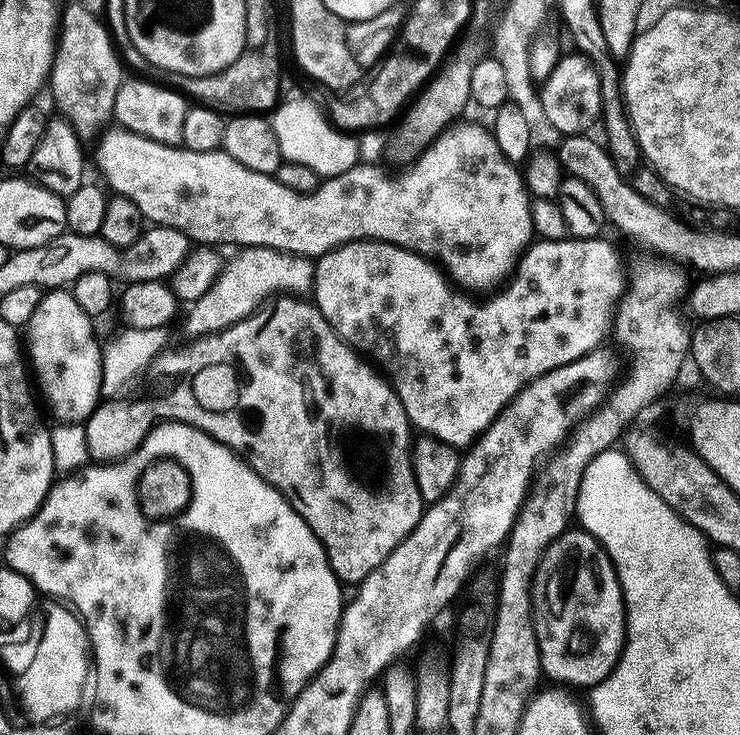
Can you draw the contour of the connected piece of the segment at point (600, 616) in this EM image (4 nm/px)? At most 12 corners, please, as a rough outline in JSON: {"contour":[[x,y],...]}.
{"contour":[[565,531],[532,582],[543,675],[591,689],[624,648],[603,544]]}

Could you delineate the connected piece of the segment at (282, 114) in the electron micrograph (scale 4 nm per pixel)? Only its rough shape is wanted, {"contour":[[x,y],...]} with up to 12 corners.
{"contour":[[296,96],[270,116],[287,163],[321,178],[356,167],[355,135]]}

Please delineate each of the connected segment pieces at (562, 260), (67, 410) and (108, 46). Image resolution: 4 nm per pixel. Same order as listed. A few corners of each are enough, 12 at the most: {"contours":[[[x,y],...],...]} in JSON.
{"contours":[[[604,238],[537,239],[475,304],[349,240],[316,307],[413,429],[467,449],[582,359],[622,295]],[[47,291],[26,352],[56,420],[100,400],[102,346],[71,291]],[[67,9],[52,59],[78,137],[113,119],[126,76],[105,21]]]}

